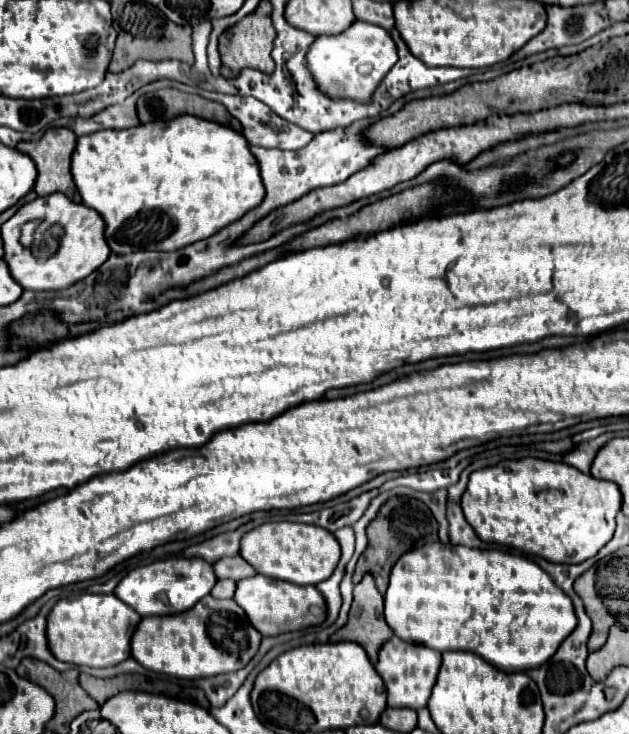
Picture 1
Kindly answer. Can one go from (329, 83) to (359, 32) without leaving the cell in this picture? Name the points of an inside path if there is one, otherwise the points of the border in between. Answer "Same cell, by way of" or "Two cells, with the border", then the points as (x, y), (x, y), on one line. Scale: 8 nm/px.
Same cell, by way of (336, 52)

